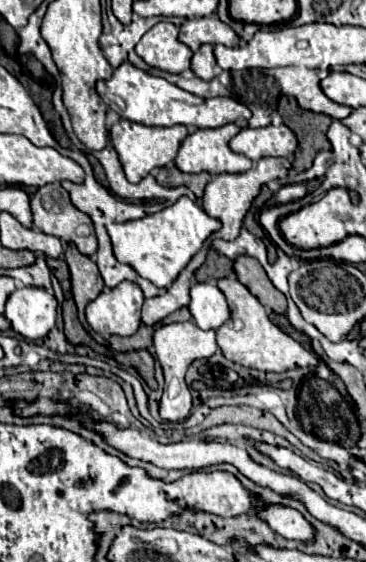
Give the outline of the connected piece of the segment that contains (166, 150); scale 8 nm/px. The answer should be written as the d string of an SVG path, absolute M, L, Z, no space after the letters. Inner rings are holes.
M119 119L111 129L109 129L109 137L111 143L119 155L119 161L123 165L125 177L131 183L139 183L143 177L149 175L151 169L159 169L165 167L167 163L171 163L177 155L177 149L181 145L181 141L187 137L187 127L185 125L171 125L171 127L147 127L143 123L133 123L127 119Z

